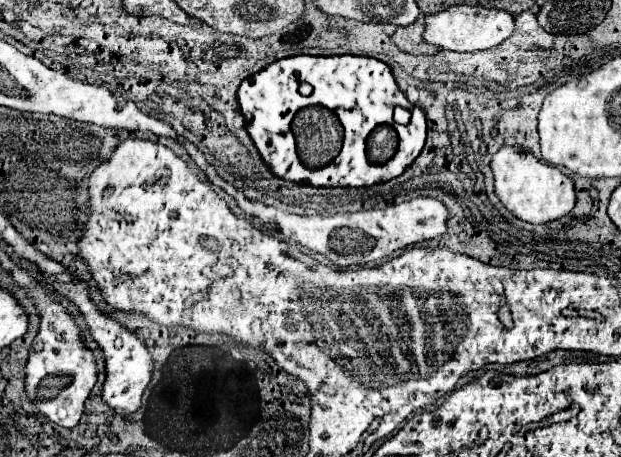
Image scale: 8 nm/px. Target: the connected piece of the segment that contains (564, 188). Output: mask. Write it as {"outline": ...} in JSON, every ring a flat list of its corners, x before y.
{"outline":[[503,146,493,156,491,170,495,178,495,194,499,196,503,206,519,220,531,224,545,224,549,220,563,218,575,206,573,182,559,168,539,162,529,150,517,146]]}

